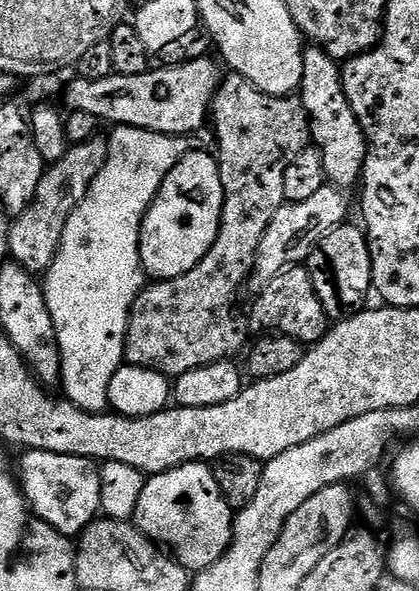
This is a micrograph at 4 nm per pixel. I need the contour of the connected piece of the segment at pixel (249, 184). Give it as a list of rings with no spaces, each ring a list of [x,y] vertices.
[[[227,73],[222,76],[211,105],[210,118],[213,123],[215,119],[215,139],[219,142],[217,158],[223,186],[223,212],[217,241],[213,241],[209,253],[205,253],[205,257],[201,257],[201,261],[197,261],[189,273],[144,286],[135,299],[127,326],[126,362],[133,367],[153,369],[168,377],[178,377],[189,373],[189,369],[210,363],[234,360],[234,355],[248,346],[248,332],[245,327],[243,332],[242,325],[231,319],[231,306],[238,301],[239,290],[248,286],[261,237],[265,237],[265,229],[269,229],[273,213],[277,213],[285,202],[285,169],[289,169],[289,161],[293,161],[301,149],[309,146],[307,114],[302,98],[295,93],[270,96],[239,74]]]

